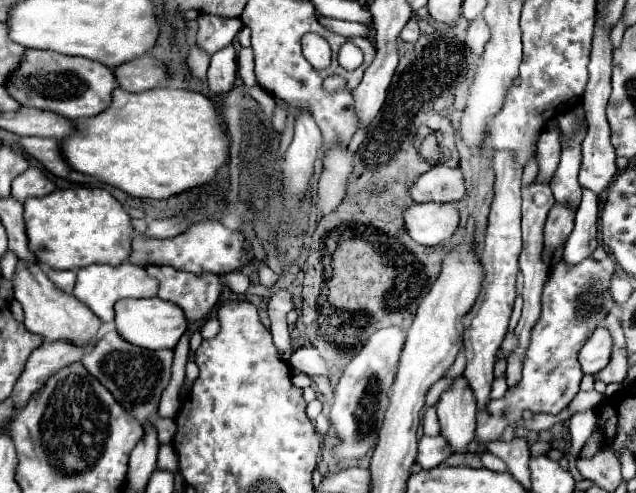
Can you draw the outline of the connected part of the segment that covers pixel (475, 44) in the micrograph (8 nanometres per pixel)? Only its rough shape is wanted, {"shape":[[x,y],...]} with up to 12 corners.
{"shape":[[469,22],[465,48],[481,54],[487,42],[487,24]]}

